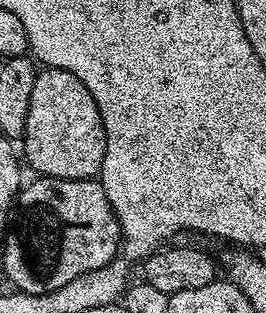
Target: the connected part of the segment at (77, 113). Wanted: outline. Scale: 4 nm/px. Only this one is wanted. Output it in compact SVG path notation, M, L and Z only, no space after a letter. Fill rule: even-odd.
M41 68L34 79L34 91L30 91L30 107L24 124L22 138L24 153L28 161L42 177L58 179L92 179L99 174L102 159L106 155L106 131L102 123L102 115L98 111L98 103L94 103L94 95L86 91L82 79L70 75L70 71Z

